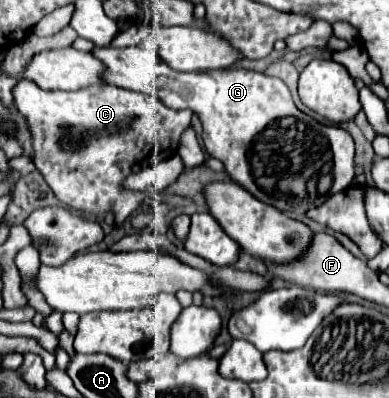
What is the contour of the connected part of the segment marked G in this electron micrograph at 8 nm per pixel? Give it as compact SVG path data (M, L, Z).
M94 48L92 54L104 64L102 82L118 88L158 96L168 108L190 108L204 126L206 152L220 160L234 182L244 186L254 198L286 214L306 214L322 206L330 196L346 190L354 178L354 140L346 130L324 126L306 116L292 102L288 86L272 76L242 68L210 70L204 74L184 74L168 68L166 62L150 62L148 50L142 48Z

